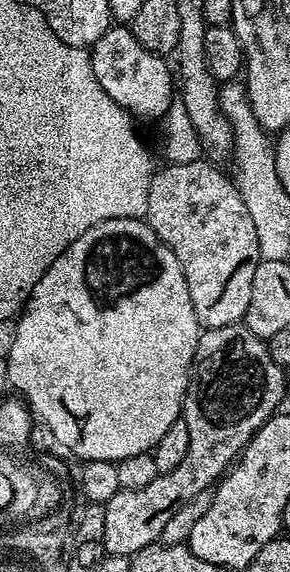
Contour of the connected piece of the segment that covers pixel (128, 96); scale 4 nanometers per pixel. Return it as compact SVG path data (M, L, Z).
M112 25L110 29L97 40L94 47L90 48L89 58L91 68L105 93L117 101L126 111L130 111L136 120L155 119L162 120L171 108L173 96L171 96L171 83L173 87L173 71L167 68L168 60L162 55L155 55L149 49L145 49L137 41L137 37L132 33L130 26Z

